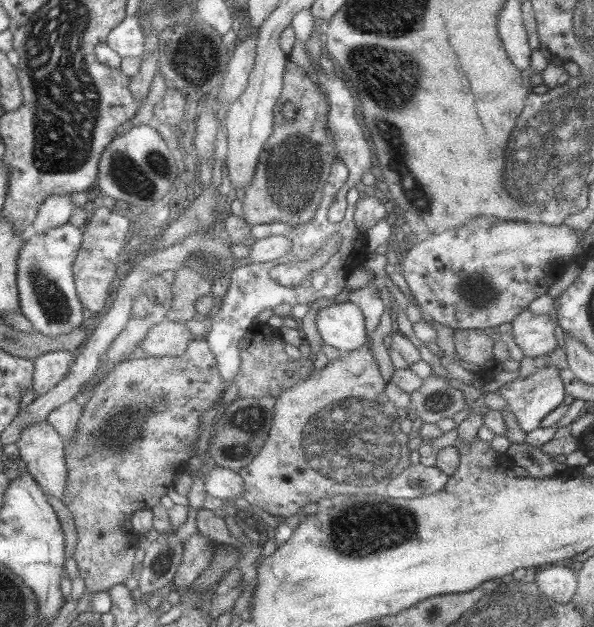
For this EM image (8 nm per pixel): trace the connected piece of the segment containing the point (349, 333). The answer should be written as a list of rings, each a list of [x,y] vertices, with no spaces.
[[[350,301],[322,307],[315,318],[324,343],[341,352],[360,349],[368,341],[362,310]]]

